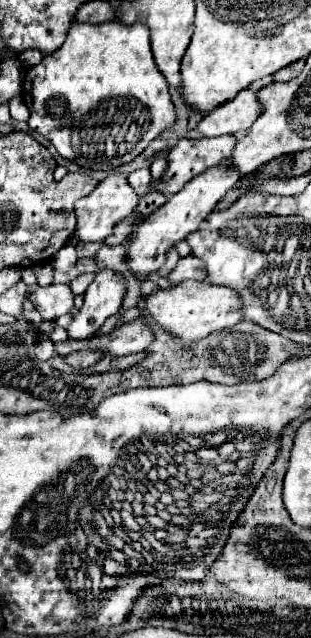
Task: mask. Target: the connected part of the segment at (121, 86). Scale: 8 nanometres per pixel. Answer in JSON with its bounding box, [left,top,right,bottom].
[21,21,175,171]

